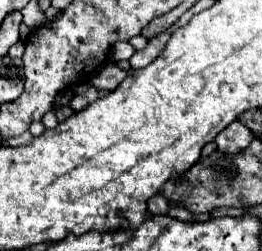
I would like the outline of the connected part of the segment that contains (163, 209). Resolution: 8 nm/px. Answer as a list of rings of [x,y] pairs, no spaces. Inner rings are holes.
[[[157,194],[157,196],[153,196],[149,200],[149,212],[153,216],[163,216],[163,214],[167,214],[167,210],[169,210],[169,204],[167,204],[167,200],[161,194]]]

